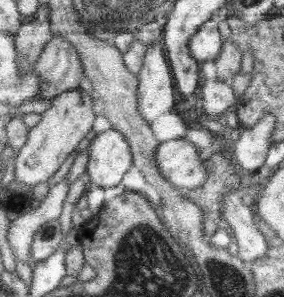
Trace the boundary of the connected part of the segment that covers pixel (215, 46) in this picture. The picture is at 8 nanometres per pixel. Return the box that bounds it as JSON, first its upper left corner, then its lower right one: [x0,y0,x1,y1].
[189,20,222,63]

